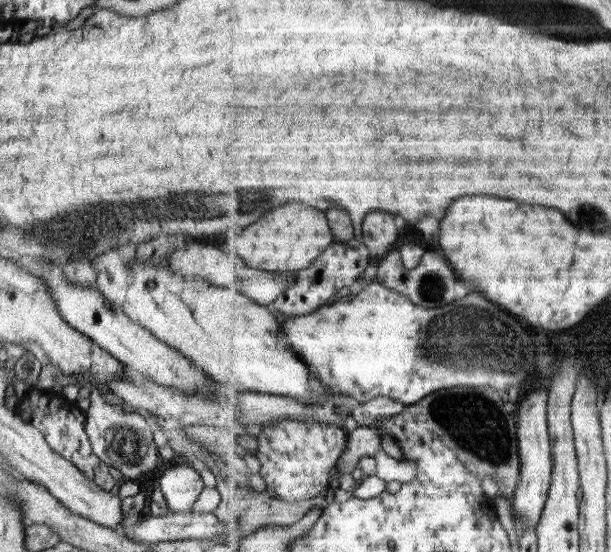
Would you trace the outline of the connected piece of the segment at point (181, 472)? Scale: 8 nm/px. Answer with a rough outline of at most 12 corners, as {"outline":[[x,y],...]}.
{"outline":[[178,461],[159,480],[171,513],[198,509],[209,480]]}

